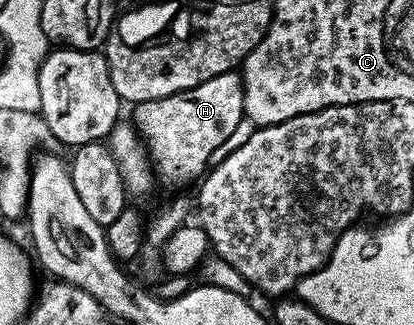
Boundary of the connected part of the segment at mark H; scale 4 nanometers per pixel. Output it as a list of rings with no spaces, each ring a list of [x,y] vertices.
[[[237,70],[220,73],[220,77],[212,77],[200,85],[187,91],[172,93],[172,97],[160,97],[156,101],[144,101],[133,104],[132,122],[138,135],[146,145],[146,154],[150,156],[153,174],[162,183],[170,187],[182,187],[185,183],[201,180],[210,167],[209,157],[214,149],[228,140],[236,127],[244,118],[244,89],[242,77]]]

